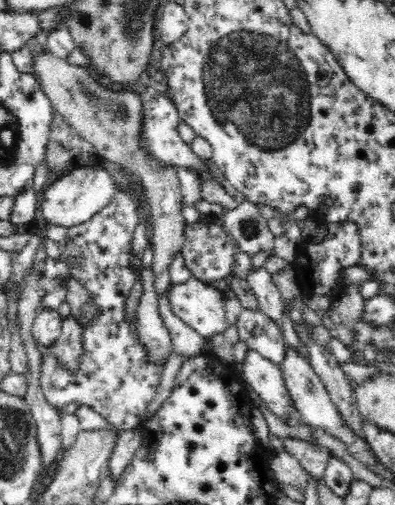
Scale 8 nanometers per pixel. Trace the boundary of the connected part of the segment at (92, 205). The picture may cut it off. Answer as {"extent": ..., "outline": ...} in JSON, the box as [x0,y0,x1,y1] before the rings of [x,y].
{"extent":[39,165,117,226],"outline":[[[100,165],[78,167],[72,172],[67,172],[49,181],[39,194],[41,198],[40,210],[43,218],[52,224],[62,226],[82,224],[100,212],[107,204],[110,204],[117,189],[116,181]]]}

